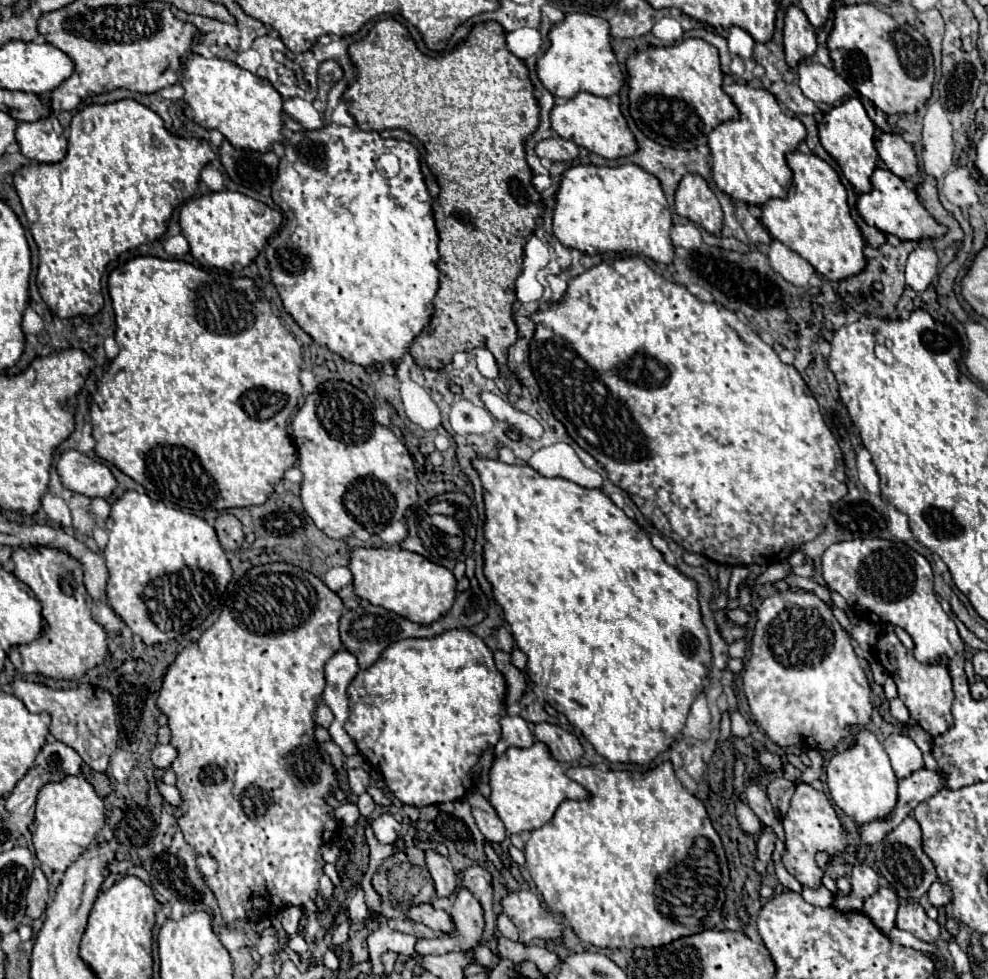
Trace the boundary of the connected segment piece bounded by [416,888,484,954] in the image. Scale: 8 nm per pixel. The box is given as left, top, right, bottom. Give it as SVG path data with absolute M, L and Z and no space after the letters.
M466 888L458 892L458 898L452 906L450 916L454 922L454 932L432 940L418 939L416 950L420 954L466 952L466 950L472 950L480 942L482 930L484 930L484 912L482 912L480 902Z

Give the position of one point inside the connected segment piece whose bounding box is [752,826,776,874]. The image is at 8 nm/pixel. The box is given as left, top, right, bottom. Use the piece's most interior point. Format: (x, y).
(765, 842)

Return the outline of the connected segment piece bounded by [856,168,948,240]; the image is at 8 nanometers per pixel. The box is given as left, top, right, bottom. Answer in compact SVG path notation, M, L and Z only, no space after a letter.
M876 168L876 172L872 174L872 192L860 194L856 206L866 224L876 226L884 234L894 234L900 240L930 240L942 238L948 232L944 224L936 222L930 216L930 212L918 200L916 192L906 188L906 184L886 168Z

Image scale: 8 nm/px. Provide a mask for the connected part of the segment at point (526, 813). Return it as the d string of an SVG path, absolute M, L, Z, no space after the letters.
M542 742L530 748L508 748L490 768L490 804L506 826L508 836L530 832L552 820L562 800L586 800L588 792L566 776L562 762L550 758L550 750Z

